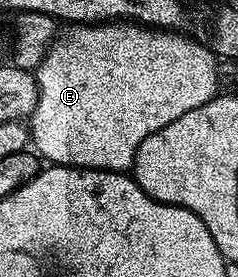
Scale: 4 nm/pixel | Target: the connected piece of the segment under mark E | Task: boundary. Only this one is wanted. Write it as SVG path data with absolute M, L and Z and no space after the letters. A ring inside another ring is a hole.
M136 21L82 23L66 26L58 34L49 50L45 52L45 59L41 66L36 68L35 78L37 80L37 104L31 116L31 143L34 148L37 146L35 148L36 154L42 160L49 159L45 161L50 164L62 167L91 167L94 171L120 171L125 173L132 168L137 147L147 136L163 129L163 125L171 125L171 121L183 117L183 113L191 113L191 109L199 109L199 105L214 99L219 91L219 88L217 88L217 79L219 83L219 59L204 43L172 29L147 27Z

